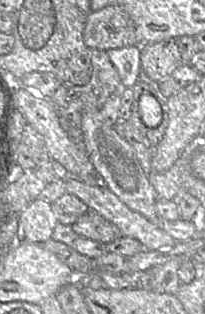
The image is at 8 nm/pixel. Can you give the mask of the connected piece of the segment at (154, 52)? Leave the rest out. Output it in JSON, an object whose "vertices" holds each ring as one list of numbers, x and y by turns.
{"vertices":[[178,39,142,44,140,49,142,71,153,81,163,80,183,64]]}

